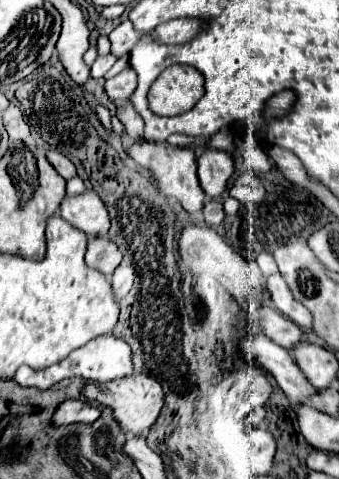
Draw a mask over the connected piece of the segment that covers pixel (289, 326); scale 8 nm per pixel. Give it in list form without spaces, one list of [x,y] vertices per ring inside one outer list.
[[[265,305],[261,309],[261,317],[263,317],[263,331],[265,331],[265,335],[269,339],[273,339],[275,343],[279,343],[281,347],[287,347],[291,351],[299,341],[307,341],[305,331],[301,327],[297,327],[293,321],[285,319],[273,307]]]

